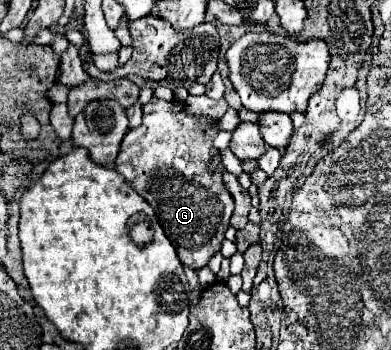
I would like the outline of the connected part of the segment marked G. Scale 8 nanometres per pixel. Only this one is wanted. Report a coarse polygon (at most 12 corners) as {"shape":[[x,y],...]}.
{"shape":[[151,98],[115,170],[181,264],[207,266],[233,214],[217,120]]}

